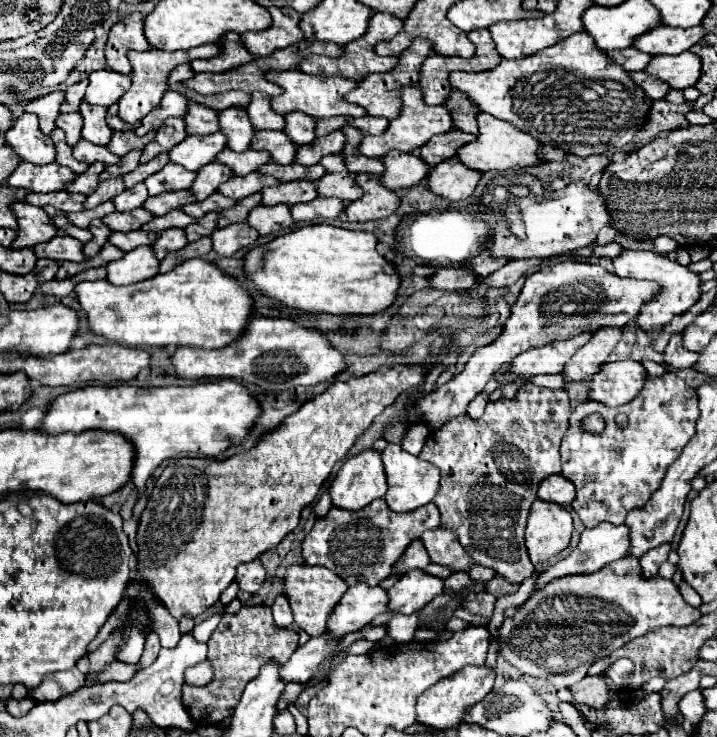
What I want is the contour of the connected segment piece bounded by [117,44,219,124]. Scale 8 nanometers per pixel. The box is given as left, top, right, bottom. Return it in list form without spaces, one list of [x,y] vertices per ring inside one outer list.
[[[203,44],[199,48],[191,48],[187,52],[163,52],[163,50],[143,50],[143,52],[137,52],[137,50],[131,50],[127,52],[127,58],[133,66],[133,72],[131,72],[131,88],[119,98],[119,118],[123,122],[139,122],[143,116],[147,116],[161,100],[163,92],[167,92],[167,74],[179,66],[179,64],[185,64],[185,62],[191,62],[195,58],[211,58],[211,56],[217,56],[219,54],[219,44]]]

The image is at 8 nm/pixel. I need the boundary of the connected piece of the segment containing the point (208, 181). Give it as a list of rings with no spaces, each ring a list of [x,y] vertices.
[[[219,162],[205,164],[197,170],[197,176],[191,184],[191,192],[197,200],[205,200],[209,194],[213,194],[219,188],[219,184],[223,184],[231,176],[233,176],[233,172]]]

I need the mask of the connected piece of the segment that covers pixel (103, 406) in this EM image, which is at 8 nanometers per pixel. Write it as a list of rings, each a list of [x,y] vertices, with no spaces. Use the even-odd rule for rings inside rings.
[[[215,380],[215,382],[199,382],[193,386],[167,386],[167,388],[137,388],[137,386],[87,386],[79,390],[71,390],[67,394],[57,396],[49,406],[41,420],[39,430],[45,434],[63,434],[73,432],[81,434],[85,430],[103,430],[103,432],[115,432],[127,438],[133,444],[135,458],[133,458],[133,472],[131,480],[135,482],[140,495],[133,509],[133,518],[138,521],[145,509],[149,496],[146,493],[147,478],[153,474],[153,470],[165,460],[173,458],[181,452],[199,452],[205,456],[219,456],[221,450],[229,446],[229,442],[241,442],[247,434],[247,430],[253,426],[255,416],[259,414],[257,400],[253,394],[233,380]]]

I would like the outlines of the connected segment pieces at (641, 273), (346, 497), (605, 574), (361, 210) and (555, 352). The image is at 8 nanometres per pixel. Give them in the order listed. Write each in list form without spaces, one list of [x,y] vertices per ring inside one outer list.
[[[623,250],[617,258],[611,260],[615,274],[623,276],[623,278],[637,278],[637,280],[655,280],[659,286],[663,286],[663,296],[659,296],[659,300],[651,300],[651,304],[645,304],[641,308],[641,314],[637,316],[637,326],[647,332],[659,332],[663,326],[667,326],[675,316],[681,316],[683,312],[687,312],[697,300],[699,300],[699,274],[687,270],[685,266],[677,264],[671,258],[665,258],[657,252],[639,252],[639,250]]]
[[[367,448],[343,462],[331,482],[331,498],[337,508],[359,510],[387,492],[387,476],[383,472],[381,454]]]
[[[629,558],[615,560],[603,566],[599,572],[587,576],[563,576],[553,578],[541,590],[531,594],[521,606],[517,606],[511,618],[505,618],[501,624],[497,646],[499,656],[503,656],[509,664],[521,670],[527,676],[543,678],[555,686],[555,690],[563,686],[577,684],[591,664],[599,658],[609,656],[613,650],[621,648],[633,638],[643,636],[645,632],[661,626],[687,626],[701,618],[701,610],[687,604],[675,586],[673,580],[665,580],[661,576],[645,578],[629,566]]]
[[[357,174],[355,184],[363,188],[363,196],[345,206],[345,216],[349,222],[369,222],[381,220],[393,214],[399,206],[399,196],[379,184],[377,174]]]
[[[581,332],[569,340],[555,340],[553,344],[533,348],[517,356],[511,364],[507,376],[499,378],[501,386],[513,382],[517,376],[535,376],[535,374],[559,374],[563,372],[565,362],[591,340],[591,332]]]

